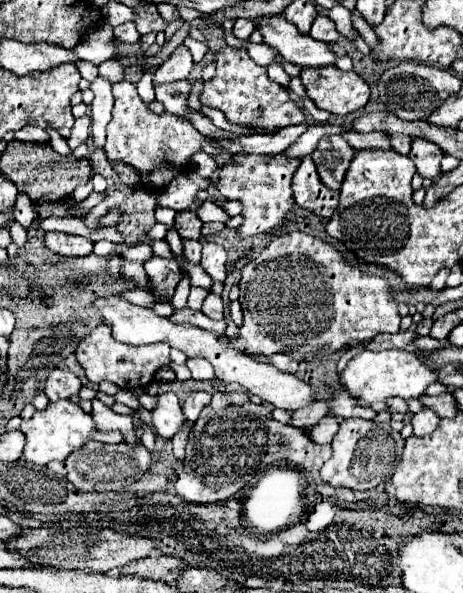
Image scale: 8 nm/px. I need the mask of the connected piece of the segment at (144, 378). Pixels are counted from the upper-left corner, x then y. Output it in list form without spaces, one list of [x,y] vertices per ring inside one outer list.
[[[107,325],[95,327],[75,349],[79,365],[85,369],[87,379],[91,383],[111,381],[121,389],[131,387],[147,387],[149,381],[153,381],[153,375],[159,367],[169,365],[169,345],[167,343],[155,343],[155,345],[125,345],[111,337],[111,329]]]

